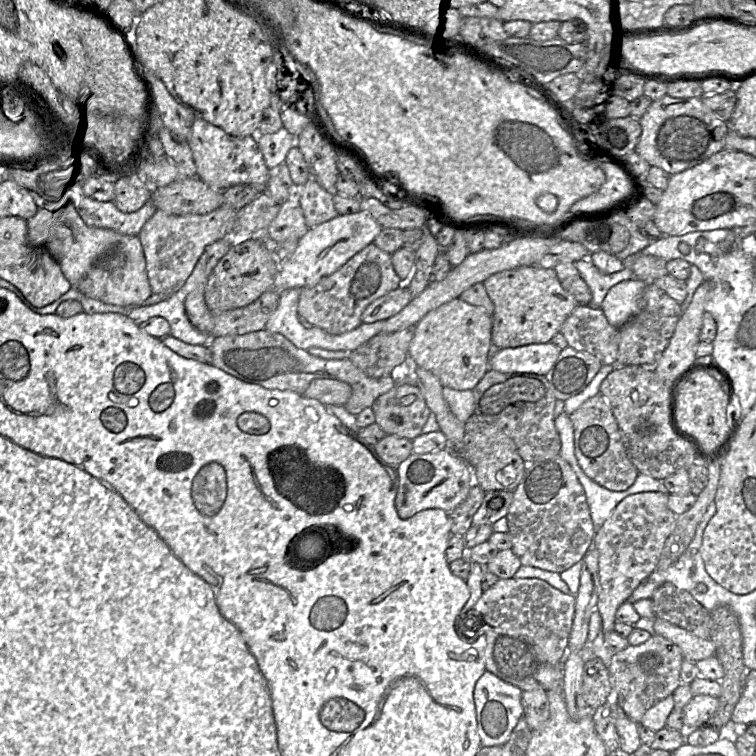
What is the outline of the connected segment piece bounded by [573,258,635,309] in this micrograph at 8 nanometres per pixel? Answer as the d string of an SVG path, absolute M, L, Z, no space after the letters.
M589 258L573 262L578 269L581 278L588 285L592 298L588 306L594 309L599 309L602 306L603 300L609 289L614 285L635 278L633 271L628 265L629 258L622 260L625 266L622 270L615 273L603 273L600 271Z

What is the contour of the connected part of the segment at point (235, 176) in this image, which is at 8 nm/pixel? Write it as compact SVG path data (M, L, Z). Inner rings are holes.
M196 117L188 138L198 177L208 186L216 190L251 184L267 186L271 178L271 170L267 167L256 139L252 136L243 138L228 135L220 128Z

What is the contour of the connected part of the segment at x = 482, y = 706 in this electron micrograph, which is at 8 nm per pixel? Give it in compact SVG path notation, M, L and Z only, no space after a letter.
M485 671L475 684L473 697L481 746L503 746L524 714L522 690Z

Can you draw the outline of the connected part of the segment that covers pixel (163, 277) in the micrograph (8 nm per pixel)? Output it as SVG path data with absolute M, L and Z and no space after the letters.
M219 208L204 215L170 215L157 210L139 233L152 293L170 296L178 292L193 272L205 248L218 240L228 239L235 227L237 212L232 208Z

